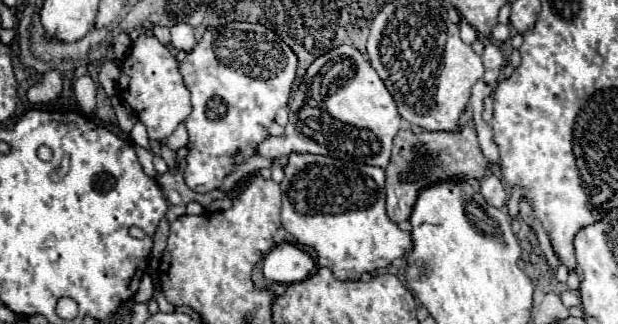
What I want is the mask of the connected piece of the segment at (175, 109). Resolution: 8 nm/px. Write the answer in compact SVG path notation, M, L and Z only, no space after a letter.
M140 36L132 52L122 60L122 72L118 78L118 96L136 112L138 120L146 126L150 140L168 138L174 128L190 114L190 92L182 84L178 72L178 60L166 50L158 38Z

